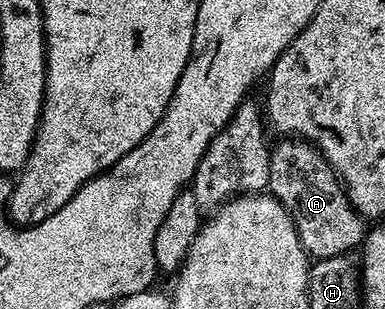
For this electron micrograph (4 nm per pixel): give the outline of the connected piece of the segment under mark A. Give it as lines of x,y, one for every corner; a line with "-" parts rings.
284,137
279,141
281,143
277,147
275,144
271,148
272,160
270,161
267,190
291,213
304,250
313,260
338,257
355,252
355,247
357,250
366,238
366,220
363,215
357,213
352,202
348,200
348,192
345,191
343,183
340,182
339,175
324,160
322,152
311,143
295,137

